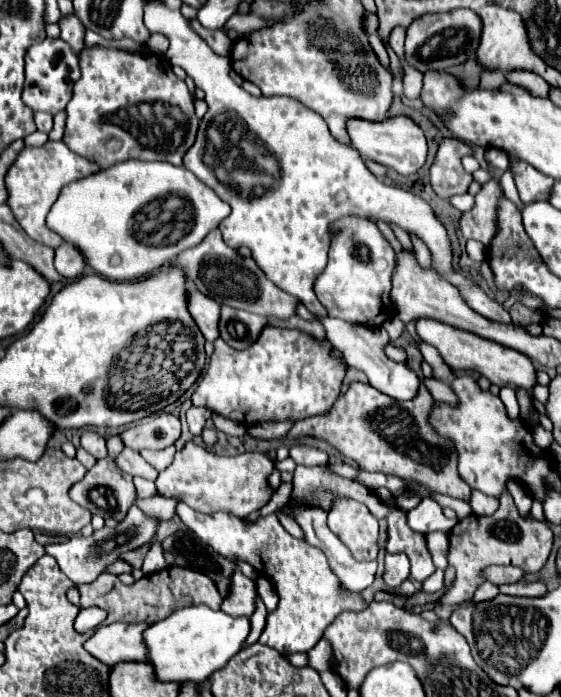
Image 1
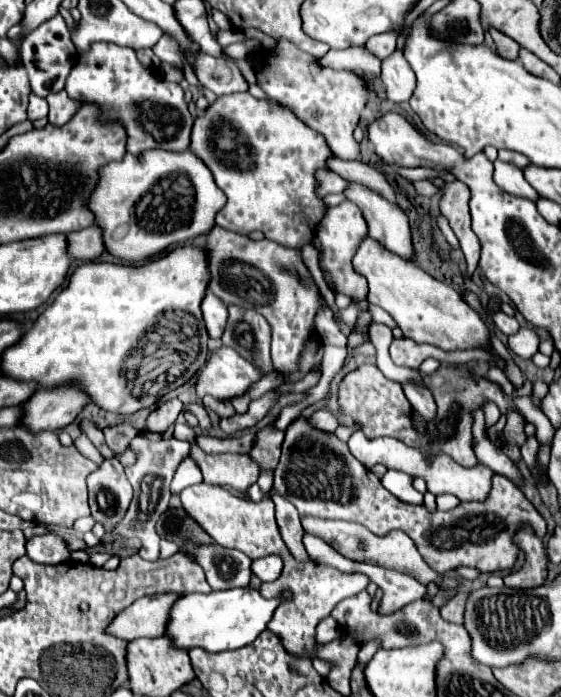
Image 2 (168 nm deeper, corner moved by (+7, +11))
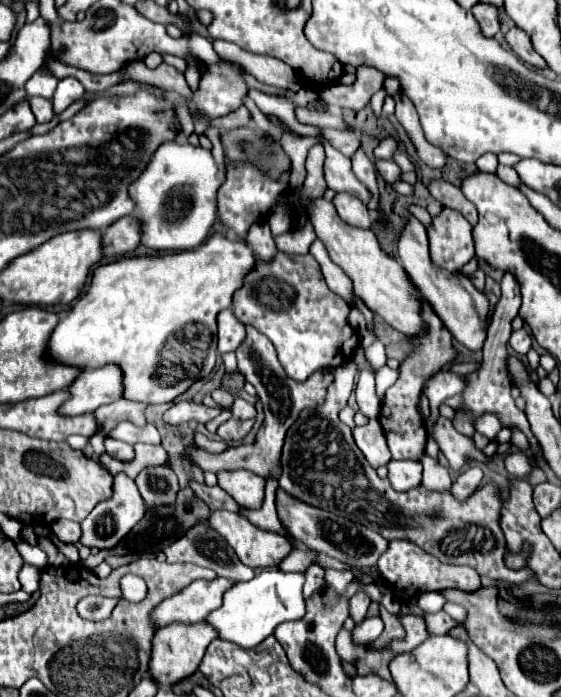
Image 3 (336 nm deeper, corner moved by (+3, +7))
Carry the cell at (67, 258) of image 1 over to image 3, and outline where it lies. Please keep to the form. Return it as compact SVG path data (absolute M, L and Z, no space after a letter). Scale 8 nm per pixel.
M135 215L121 217L103 233L103 249L107 255L125 255L137 249L141 241L141 221Z

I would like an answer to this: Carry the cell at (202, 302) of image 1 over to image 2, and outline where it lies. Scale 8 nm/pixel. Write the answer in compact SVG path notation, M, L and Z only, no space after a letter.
M207 291L201 301L201 311L203 311L203 319L205 319L209 337L219 339L223 335L223 329L227 323L227 305L221 303L211 291Z

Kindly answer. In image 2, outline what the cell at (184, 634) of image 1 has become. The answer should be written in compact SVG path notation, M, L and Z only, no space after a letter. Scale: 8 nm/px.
M249 587L211 591L207 595L189 593L173 603L163 635L169 637L175 649L185 649L185 651L191 651L193 647L205 649L209 653L239 649L255 641L255 637L267 627L277 605L279 599L263 599L259 591L253 591Z

